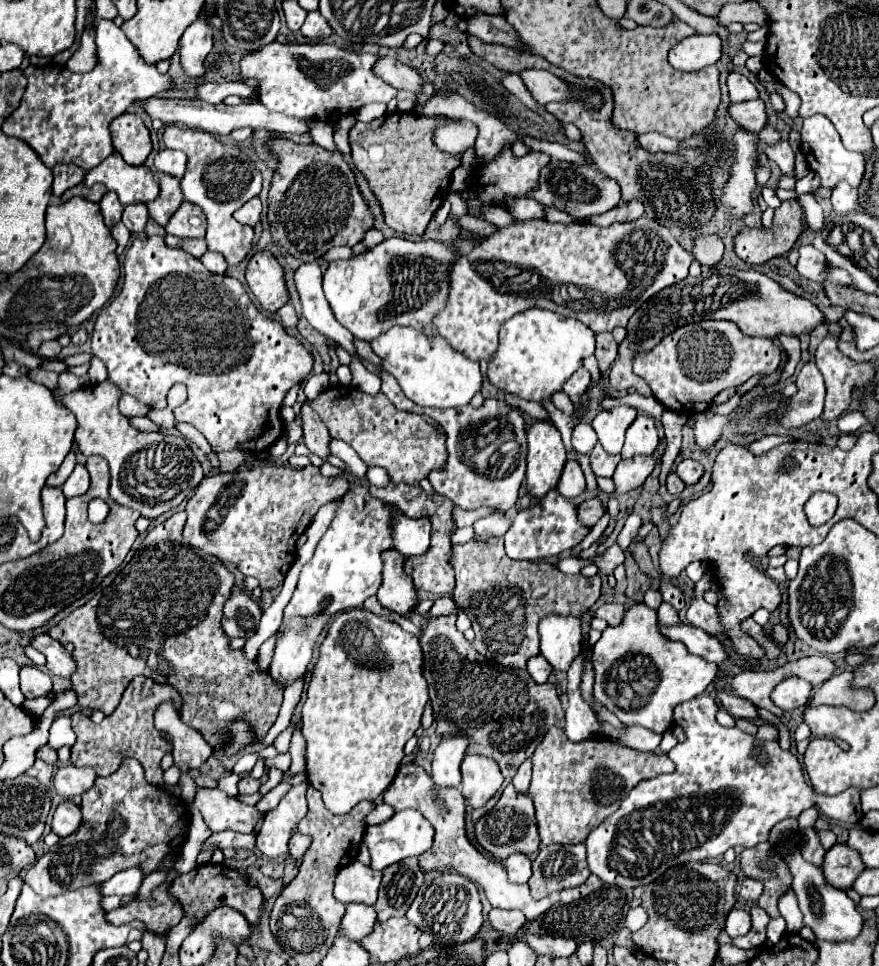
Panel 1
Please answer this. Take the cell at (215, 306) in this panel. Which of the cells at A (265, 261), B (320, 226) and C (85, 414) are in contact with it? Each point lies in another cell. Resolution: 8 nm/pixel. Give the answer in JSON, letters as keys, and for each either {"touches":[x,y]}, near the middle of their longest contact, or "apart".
{"A":{"touches":[263,311]},"B":"apart","C":{"touches":[115,384]}}

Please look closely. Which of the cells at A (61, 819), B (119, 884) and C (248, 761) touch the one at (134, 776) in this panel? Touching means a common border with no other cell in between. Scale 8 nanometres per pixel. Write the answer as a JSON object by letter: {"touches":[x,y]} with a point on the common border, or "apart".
{"A":{"touches":[77,827]},"B":{"touches":[123,871]},"C":"apart"}

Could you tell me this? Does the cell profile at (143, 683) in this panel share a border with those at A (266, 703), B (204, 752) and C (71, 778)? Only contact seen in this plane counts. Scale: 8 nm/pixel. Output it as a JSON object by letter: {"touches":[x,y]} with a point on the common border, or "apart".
{"A":{"touches":[151,680]},"B":{"touches":[155,711]},"C":{"touches":[87,766]}}

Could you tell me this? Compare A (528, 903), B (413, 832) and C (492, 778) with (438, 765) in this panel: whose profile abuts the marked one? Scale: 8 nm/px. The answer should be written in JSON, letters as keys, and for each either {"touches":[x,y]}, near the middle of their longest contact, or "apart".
{"A":{"touches":[441,785]},"B":"apart","C":{"touches":[460,770]}}

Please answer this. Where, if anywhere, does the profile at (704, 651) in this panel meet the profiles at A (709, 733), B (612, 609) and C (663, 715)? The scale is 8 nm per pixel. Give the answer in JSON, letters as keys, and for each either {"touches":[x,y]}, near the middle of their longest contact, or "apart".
{"A":"apart","B":"apart","C":{"touches":[685,646]}}

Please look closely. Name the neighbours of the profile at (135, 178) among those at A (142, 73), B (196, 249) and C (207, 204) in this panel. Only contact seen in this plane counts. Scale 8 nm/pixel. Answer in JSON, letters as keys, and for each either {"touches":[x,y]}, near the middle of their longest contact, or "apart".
{"A":{"touches":[100,162]},"B":"apart","C":"apart"}

